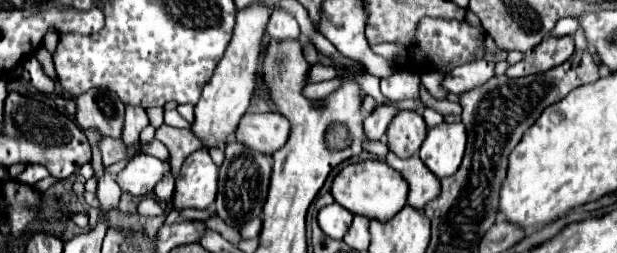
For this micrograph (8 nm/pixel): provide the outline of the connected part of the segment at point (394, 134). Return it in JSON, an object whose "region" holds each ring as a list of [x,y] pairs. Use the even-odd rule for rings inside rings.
{"region":[[[400,110],[392,118],[386,136],[388,136],[388,148],[398,156],[408,158],[418,152],[426,136],[426,122],[422,114],[416,110]]]}

